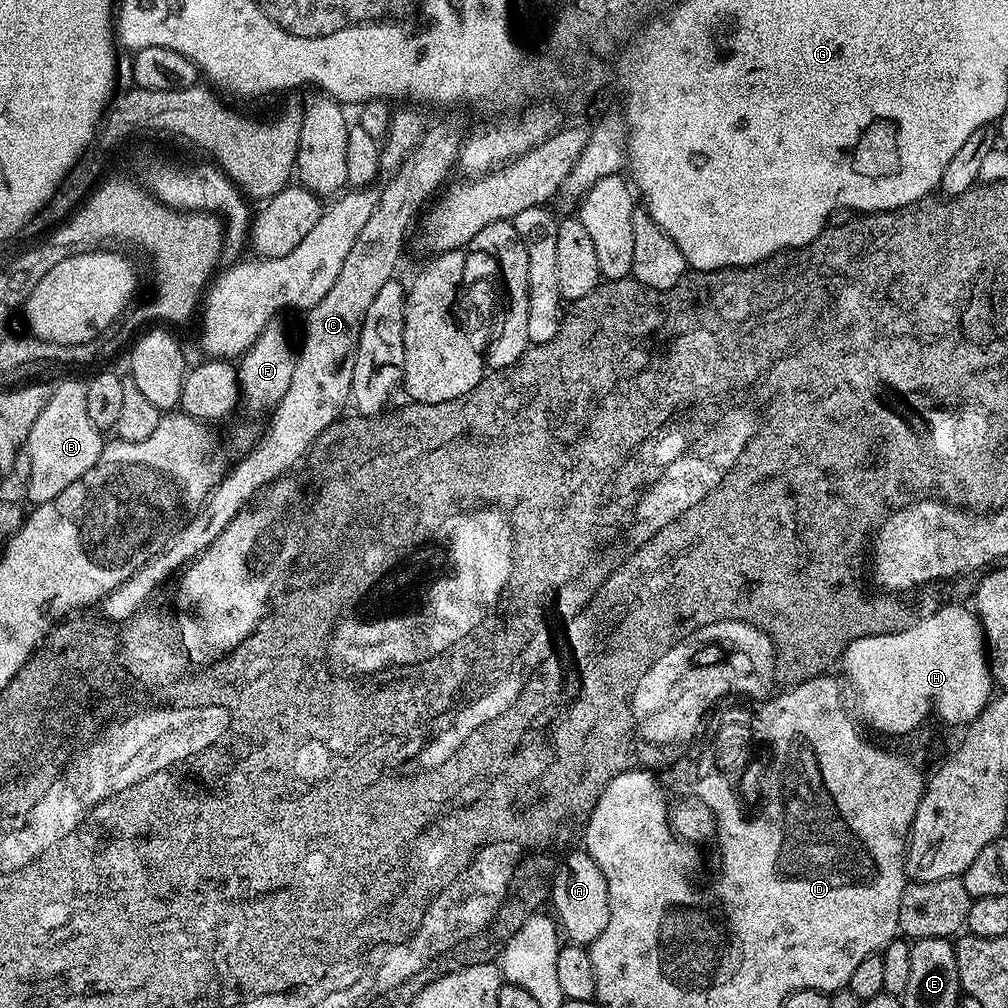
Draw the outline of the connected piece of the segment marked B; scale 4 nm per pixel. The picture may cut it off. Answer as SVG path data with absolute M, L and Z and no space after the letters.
M83 379L64 380L60 385L57 383L50 394L50 402L46 402L34 426L30 426L26 445L30 458L26 491L33 505L45 504L58 498L58 494L62 494L70 482L78 482L82 474L86 474L86 470L98 462L98 454L104 449L106 440L100 437L103 436L101 429L90 422L90 413L86 410L87 389Z

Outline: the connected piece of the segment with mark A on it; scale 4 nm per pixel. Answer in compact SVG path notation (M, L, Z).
M569 851L559 861L556 875L552 878L550 904L556 907L555 919L571 943L591 946L598 934L606 930L606 922L610 922L608 887L602 870L598 870L598 862L594 862L589 852Z

